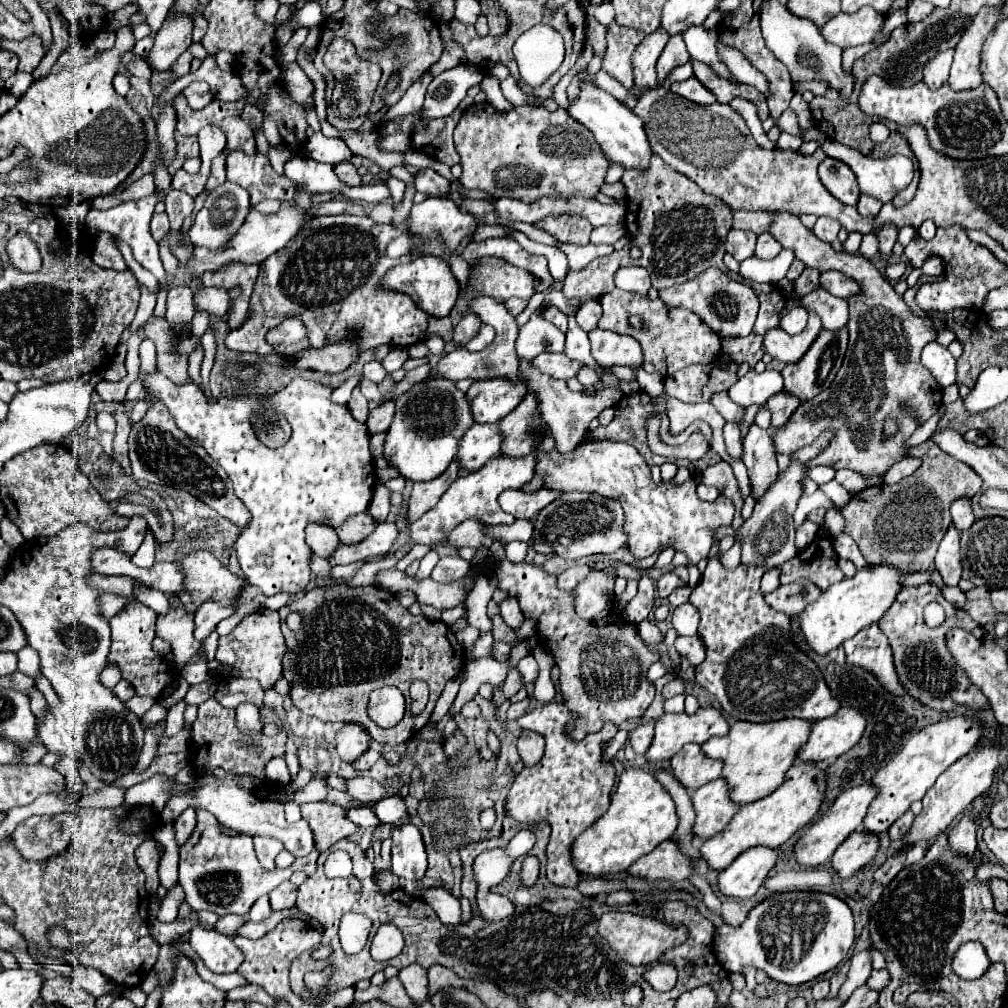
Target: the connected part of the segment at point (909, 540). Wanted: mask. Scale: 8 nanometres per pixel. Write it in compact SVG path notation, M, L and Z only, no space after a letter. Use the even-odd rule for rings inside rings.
M930 439L914 447L910 455L922 459L922 465L916 473L896 485L876 485L876 489L860 491L850 499L846 507L840 509L846 521L844 533L848 533L858 543L862 555L870 563L882 561L884 565L896 565L896 569L900 567L900 573L904 575L932 569L936 549L948 525L952 523L952 501L962 497L974 497L982 485L980 477L972 469L968 469L968 465L960 463L948 453L942 453L942 449Z

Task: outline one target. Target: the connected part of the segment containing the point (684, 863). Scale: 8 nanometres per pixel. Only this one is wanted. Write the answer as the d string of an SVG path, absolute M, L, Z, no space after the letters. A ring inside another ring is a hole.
M674 841L660 843L652 853L640 857L628 871L630 877L638 877L642 881L654 883L660 879L668 879L672 883L688 879L692 873L692 861L680 853L678 845Z

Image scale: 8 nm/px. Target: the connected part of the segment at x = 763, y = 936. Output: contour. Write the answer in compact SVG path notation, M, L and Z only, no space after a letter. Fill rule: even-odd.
M812 891L774 895L758 903L748 913L744 925L730 927L724 923L714 933L714 953L726 971L738 973L744 965L754 965L756 969L762 969L770 979L786 985L802 985L836 969L846 959L852 943L854 943L854 919L850 907L838 897ZM794 925L798 925L800 931L794 931Z

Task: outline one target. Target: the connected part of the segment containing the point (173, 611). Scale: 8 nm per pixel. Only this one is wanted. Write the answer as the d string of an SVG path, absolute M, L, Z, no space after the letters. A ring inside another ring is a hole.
M178 603L178 607L170 607L166 615L158 617L156 635L172 643L176 663L188 663L192 655L200 649L200 641L192 637L192 627L194 617L186 613L182 603Z

